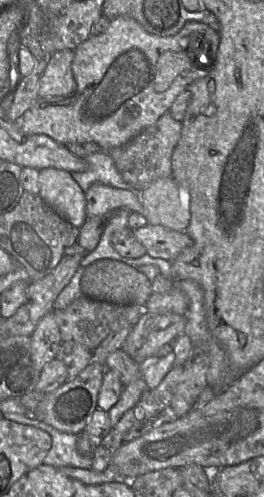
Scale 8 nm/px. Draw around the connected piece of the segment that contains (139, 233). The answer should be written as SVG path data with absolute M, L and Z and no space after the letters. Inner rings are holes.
M147 224L134 230L135 238L154 258L173 261L192 242L186 231L175 231L161 225Z

